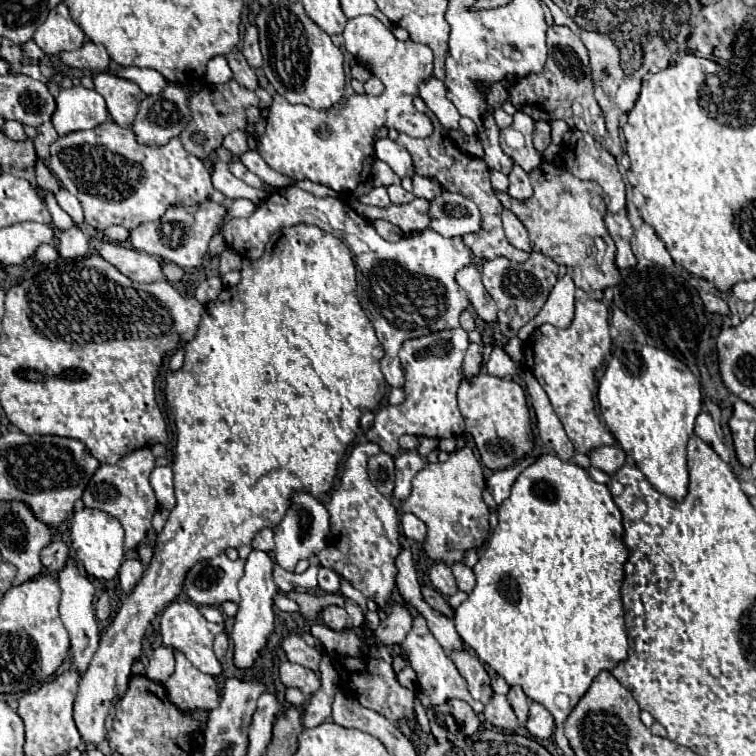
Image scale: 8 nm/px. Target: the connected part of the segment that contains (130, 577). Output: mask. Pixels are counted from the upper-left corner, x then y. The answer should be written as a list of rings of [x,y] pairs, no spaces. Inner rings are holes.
[[[126,558],[126,560],[122,562],[120,574],[118,574],[122,588],[124,588],[126,592],[130,592],[130,590],[136,586],[136,582],[142,578],[142,574],[144,574],[142,562],[140,562],[138,558]]]

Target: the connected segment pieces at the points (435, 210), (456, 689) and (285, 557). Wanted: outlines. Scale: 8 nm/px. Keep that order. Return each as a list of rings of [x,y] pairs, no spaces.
[[[442,192],[430,200],[430,230],[452,238],[480,230],[480,212],[476,204],[462,194]]]
[[[416,616],[416,618],[414,618],[412,630],[408,632],[406,640],[404,640],[400,646],[402,646],[402,650],[408,652],[408,656],[410,656],[410,666],[412,666],[414,672],[418,674],[418,688],[430,698],[432,706],[438,706],[438,704],[442,704],[442,702],[446,702],[446,700],[458,698],[458,700],[468,702],[476,714],[480,714],[480,712],[484,710],[484,704],[478,702],[478,700],[474,700],[474,698],[470,696],[470,692],[468,692],[468,688],[466,688],[466,680],[460,676],[460,672],[456,670],[454,662],[446,656],[444,648],[436,642],[436,638],[434,638],[432,632],[428,630],[428,626],[426,626],[426,622],[424,622],[422,616]]]
[[[296,492],[292,494],[292,506],[288,508],[286,516],[278,526],[274,526],[274,558],[276,562],[288,570],[294,572],[298,560],[310,558],[316,554],[316,550],[324,550],[328,546],[328,536],[330,536],[330,524],[328,524],[328,510],[310,494],[306,492]]]

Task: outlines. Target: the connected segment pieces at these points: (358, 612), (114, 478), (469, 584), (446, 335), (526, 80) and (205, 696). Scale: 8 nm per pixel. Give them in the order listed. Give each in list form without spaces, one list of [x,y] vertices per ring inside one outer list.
[[[344,596],[344,610],[348,610],[348,614],[350,614],[350,618],[352,618],[352,622],[354,622],[354,628],[358,628],[362,622],[364,622],[364,612],[362,612],[362,608],[352,600],[352,598],[348,598],[348,596]]]
[[[138,448],[120,458],[120,462],[116,464],[102,464],[84,488],[84,506],[104,510],[120,520],[120,524],[126,530],[126,550],[134,550],[144,542],[146,532],[152,526],[152,516],[158,510],[156,494],[150,486],[150,474],[156,466],[154,462],[156,458],[150,452],[150,448]]]
[[[460,562],[460,564],[452,566],[452,574],[454,574],[454,578],[456,578],[458,590],[462,590],[462,592],[466,592],[466,594],[470,594],[470,592],[474,590],[476,580],[474,580],[474,572],[472,572],[468,566],[464,566],[464,564]]]
[[[460,326],[404,342],[400,348],[400,360],[406,374],[406,400],[400,406],[384,406],[378,410],[374,424],[368,430],[368,440],[376,442],[382,448],[382,452],[396,458],[400,454],[398,438],[402,434],[432,438],[450,438],[462,434],[464,418],[458,410],[456,394],[462,382],[460,366],[468,346],[468,332]]]
[[[566,26],[548,28],[548,62],[542,74],[532,74],[518,78],[508,88],[508,100],[518,112],[528,114],[534,122],[552,122],[556,118],[564,120],[574,130],[584,130],[592,134],[598,142],[604,140],[604,116],[592,94],[592,74],[588,64],[588,52],[578,34]]]
[[[174,650],[174,656],[176,656],[176,670],[164,684],[172,702],[176,702],[180,710],[192,710],[192,708],[214,710],[220,702],[214,676],[200,672],[178,650]]]

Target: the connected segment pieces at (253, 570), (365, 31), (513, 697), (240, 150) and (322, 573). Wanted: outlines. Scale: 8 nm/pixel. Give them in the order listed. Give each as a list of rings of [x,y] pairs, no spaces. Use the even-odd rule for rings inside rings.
[[[250,550],[246,564],[244,564],[244,576],[238,582],[240,590],[240,608],[234,620],[234,664],[238,668],[252,668],[258,652],[266,646],[266,640],[270,632],[274,630],[274,612],[272,612],[272,598],[276,594],[276,584],[272,582],[272,558],[268,552],[262,550]]]
[[[374,16],[350,18],[344,30],[346,50],[375,70],[375,76],[383,78],[384,92],[380,96],[352,96],[342,108],[314,110],[304,104],[288,104],[274,90],[258,88],[262,120],[256,124],[258,152],[264,162],[288,178],[310,178],[336,190],[338,194],[350,194],[358,184],[371,178],[375,157],[374,134],[386,124],[400,124],[400,130],[408,130],[408,136],[426,138],[434,127],[431,120],[414,108],[412,100],[418,94],[418,84],[433,74],[434,55],[424,44],[412,40],[396,40],[390,28],[386,28]]]
[[[512,686],[510,692],[508,692],[508,700],[510,700],[510,704],[512,704],[512,708],[514,708],[520,724],[524,724],[524,720],[528,718],[528,706],[530,706],[528,696],[522,692],[520,686]]]
[[[234,130],[224,138],[224,148],[230,150],[236,158],[240,154],[244,154],[248,150],[248,142],[246,142],[246,132],[244,130]]]
[[[320,566],[320,570],[318,570],[318,586],[320,586],[322,590],[326,590],[326,592],[338,592],[340,580],[338,580],[336,572]]]

